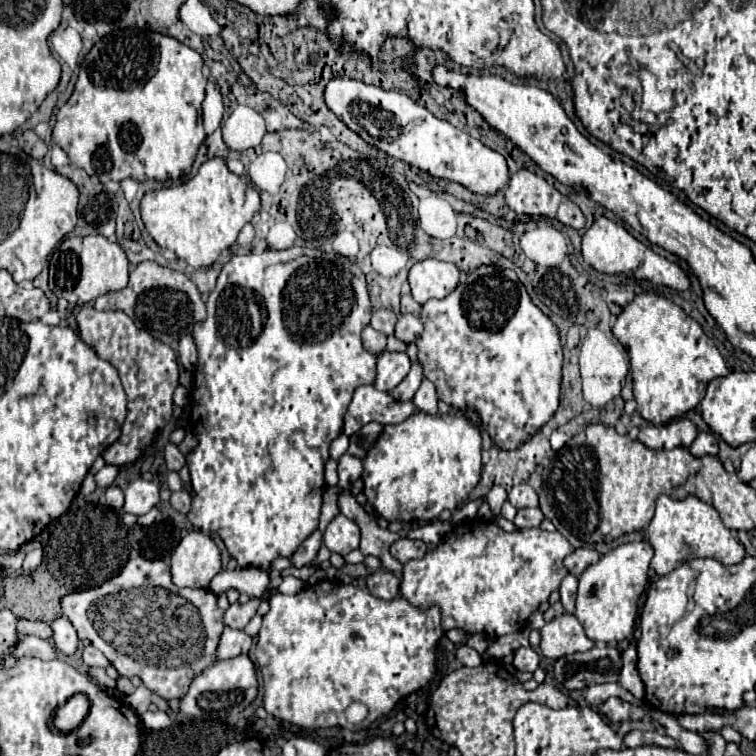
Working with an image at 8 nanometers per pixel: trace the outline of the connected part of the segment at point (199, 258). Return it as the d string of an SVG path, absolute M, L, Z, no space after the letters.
M224 158L206 160L198 174L180 184L160 190L148 190L140 202L142 222L160 248L176 252L192 268L206 268L216 262L222 250L228 250L244 224L260 210L258 192L228 170Z

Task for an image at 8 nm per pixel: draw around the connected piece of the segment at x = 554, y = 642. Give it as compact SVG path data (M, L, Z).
M562 614L548 622L542 630L542 654L548 658L562 658L574 652L586 652L596 644L584 634L580 622L572 614Z

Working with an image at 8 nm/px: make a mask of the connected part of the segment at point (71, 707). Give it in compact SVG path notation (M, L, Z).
M82 694L74 696L74 702L64 704L64 706L56 712L56 718L54 718L56 728L58 728L60 732L70 732L70 730L74 730L74 728L86 718L88 708L90 708L90 706L88 706L86 696L82 696Z

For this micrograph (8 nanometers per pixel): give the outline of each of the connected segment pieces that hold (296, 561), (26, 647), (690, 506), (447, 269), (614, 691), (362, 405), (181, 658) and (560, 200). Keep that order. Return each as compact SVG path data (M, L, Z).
M316 530L306 542L302 542L302 546L292 554L292 566L294 568L302 568L302 566L310 564L312 560L316 560L316 554L320 548L320 538L322 538L322 532Z
M24 636L16 646L14 646L14 656L38 656L42 660L56 660L58 658L58 650L54 644L50 644L48 640L36 638L36 636Z
M660 496L656 502L656 514L648 526L648 540L654 548L652 568L658 574L668 574L692 558L714 558L722 564L738 564L746 556L744 546L734 532L722 524L716 508L696 496L686 496L684 500Z
M426 258L410 268L408 282L412 288L412 296L418 304L424 304L430 298L444 298L448 296L460 278L460 270L436 258Z
M612 682L612 684L594 684L594 686L590 686L590 688L584 690L584 698L586 698L586 702L590 706L600 706L610 696L616 696L616 698L632 702L632 704L642 704L626 688L622 688L618 682Z
M358 386L344 418L344 434L352 436L368 422L383 425L398 424L412 416L416 406L412 402L398 402L388 392L380 392L374 386Z
M144 558L128 560L126 568L118 576L106 580L98 588L64 596L62 614L68 614L78 638L90 640L90 644L110 660L120 676L138 676L152 694L162 696L164 700L182 698L192 678L216 662L214 652L224 630L222 610L216 606L214 592L200 588L178 588L170 578L170 566L164 560L150 562Z
M526 168L518 170L516 174L510 176L510 182L504 190L504 198L506 198L506 204L510 206L510 210L514 210L516 214L528 214L528 216L546 216L546 218L554 218L566 226L572 226L576 230L584 228L586 220L580 212L580 208L566 196L562 196L554 186L550 186L544 178L536 176L534 172L528 172Z

